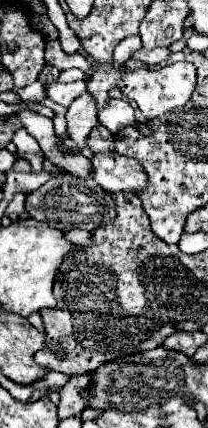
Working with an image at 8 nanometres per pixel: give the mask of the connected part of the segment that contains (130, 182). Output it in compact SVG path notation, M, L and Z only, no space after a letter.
M117 152L111 154L93 154L91 158L93 180L109 194L129 190L139 192L147 186L147 174L143 166L129 156L121 156Z

